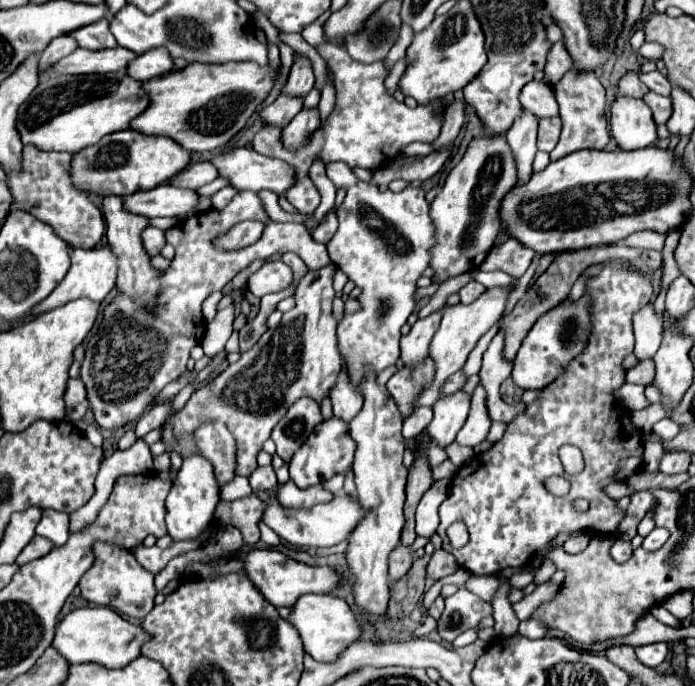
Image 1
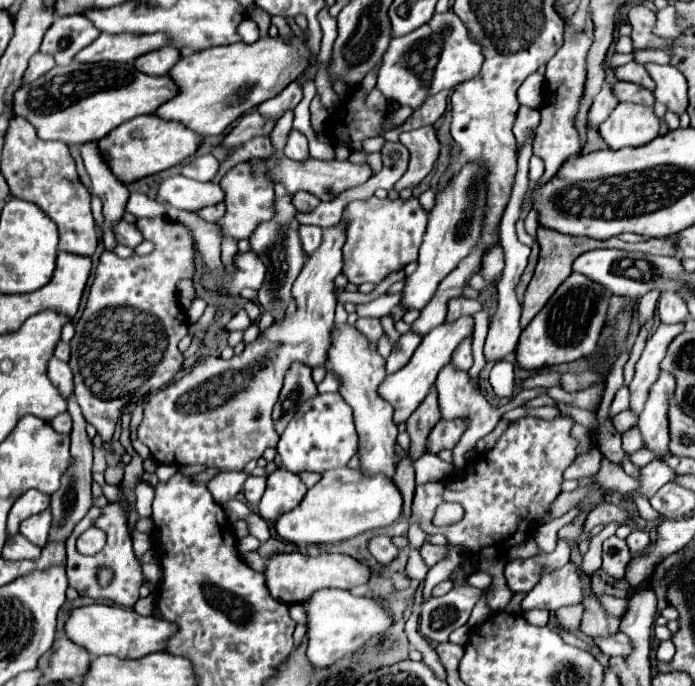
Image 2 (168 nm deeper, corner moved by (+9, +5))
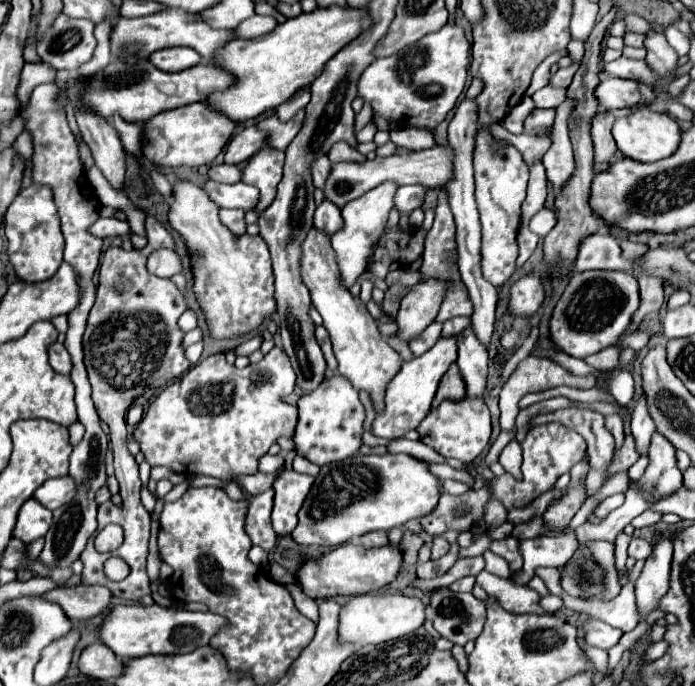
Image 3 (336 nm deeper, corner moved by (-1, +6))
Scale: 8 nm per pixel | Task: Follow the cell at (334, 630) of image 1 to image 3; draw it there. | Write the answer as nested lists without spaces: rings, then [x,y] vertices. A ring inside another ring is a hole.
[[[359,594],[341,606],[339,612],[339,642],[351,642],[355,646],[381,644],[405,636],[417,630],[425,622],[425,606],[419,598],[409,598],[403,594]]]

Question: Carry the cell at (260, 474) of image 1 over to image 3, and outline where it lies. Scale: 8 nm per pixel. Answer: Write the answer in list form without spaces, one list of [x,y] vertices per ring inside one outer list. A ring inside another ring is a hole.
[[[273,488],[263,494],[249,498],[249,510],[245,518],[245,532],[253,544],[271,550],[277,542],[277,534],[271,528],[271,508],[273,508]]]

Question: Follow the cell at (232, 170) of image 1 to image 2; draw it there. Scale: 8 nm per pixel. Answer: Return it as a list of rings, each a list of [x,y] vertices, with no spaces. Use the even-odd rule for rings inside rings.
[[[279,159],[279,163],[275,165],[273,161],[267,161],[267,175],[271,177],[273,183],[285,183],[287,191],[309,191],[313,195],[317,195],[321,201],[331,201],[335,199],[339,193],[343,193],[345,189],[363,185],[369,177],[373,177],[373,169],[369,167],[369,163],[351,163],[351,161],[321,161],[321,159],[307,159],[307,161],[291,161],[291,159]]]

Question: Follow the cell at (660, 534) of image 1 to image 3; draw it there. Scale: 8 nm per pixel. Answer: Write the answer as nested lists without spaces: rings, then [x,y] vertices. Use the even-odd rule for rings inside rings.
[[[631,538],[631,542],[629,542],[629,556],[633,556],[635,560],[645,560],[645,558],[649,558],[651,548],[653,546],[647,540],[643,540],[643,538]]]

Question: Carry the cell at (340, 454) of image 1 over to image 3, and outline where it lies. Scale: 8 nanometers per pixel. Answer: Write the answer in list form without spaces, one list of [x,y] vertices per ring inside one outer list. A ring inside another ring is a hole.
[[[339,374],[331,380],[323,380],[317,390],[305,394],[297,402],[299,422],[295,428],[295,452],[319,466],[345,460],[359,452],[363,444],[363,420],[365,408],[357,390]]]

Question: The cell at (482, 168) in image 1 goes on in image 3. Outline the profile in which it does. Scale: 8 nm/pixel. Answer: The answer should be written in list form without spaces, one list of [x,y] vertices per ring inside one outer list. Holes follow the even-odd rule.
[[[427,278],[419,284],[411,286],[411,290],[401,300],[399,312],[397,312],[397,324],[399,324],[399,336],[409,340],[425,330],[427,324],[431,324],[439,312],[439,306],[445,298],[445,288],[449,286],[449,280],[439,278]]]

